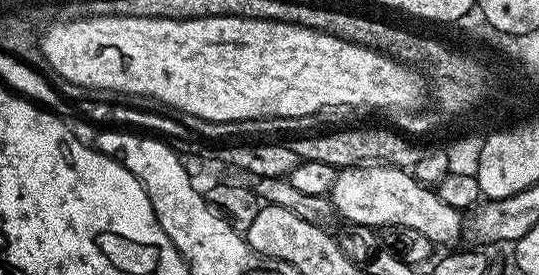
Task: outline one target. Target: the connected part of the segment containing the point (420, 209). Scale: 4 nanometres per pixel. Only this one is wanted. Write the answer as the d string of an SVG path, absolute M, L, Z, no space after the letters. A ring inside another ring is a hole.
M361 164L355 168L343 168L335 175L334 186L328 195L334 202L335 213L351 224L363 224L375 230L383 228L386 224L412 226L412 230L427 236L435 246L457 245L454 243L464 236L464 216L459 209L448 206L448 202L444 202L433 187L422 184L407 169L393 168L391 164Z

